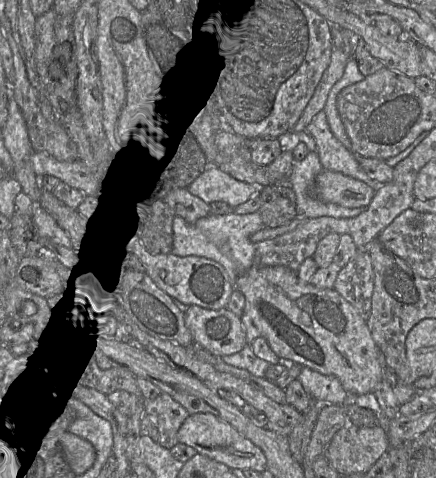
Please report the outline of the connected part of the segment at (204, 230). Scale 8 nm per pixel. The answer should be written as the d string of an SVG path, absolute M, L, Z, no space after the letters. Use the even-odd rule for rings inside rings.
M259 212L238 215L208 215L189 224L181 217L173 219L173 248L170 254L187 257L199 256L215 261L226 271L231 284L235 285L238 277L247 272L255 257L255 245L250 237L264 228Z

